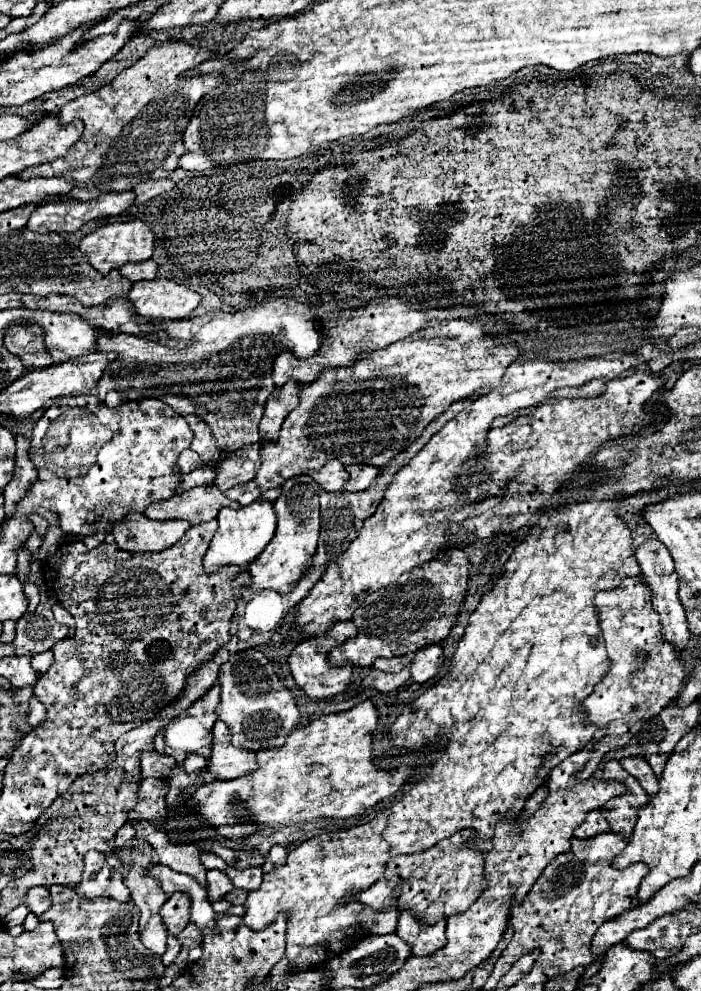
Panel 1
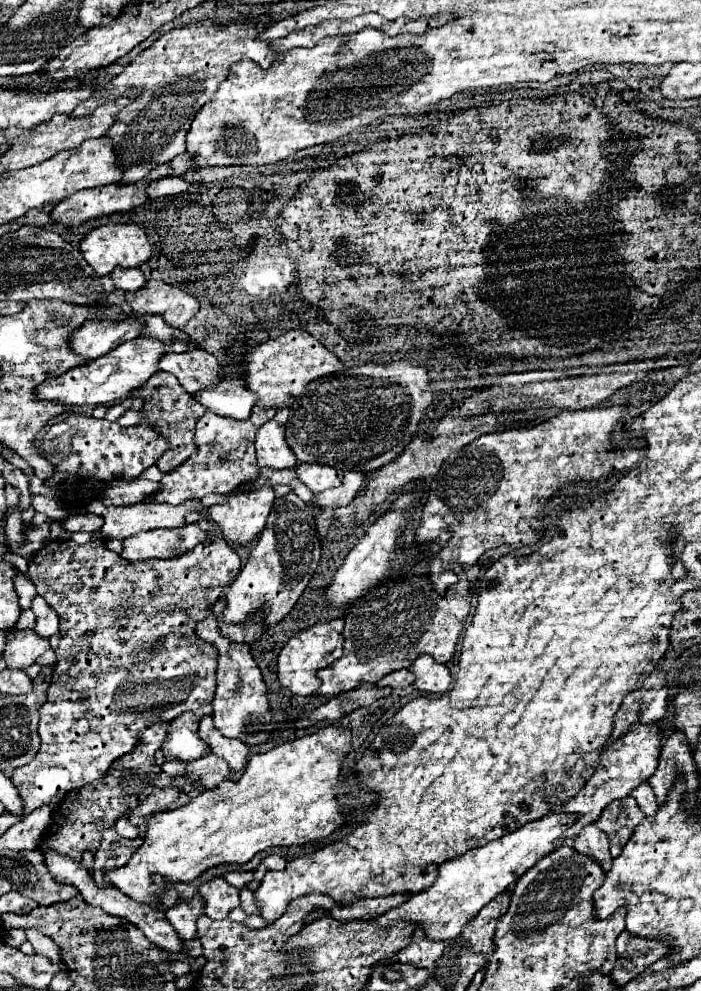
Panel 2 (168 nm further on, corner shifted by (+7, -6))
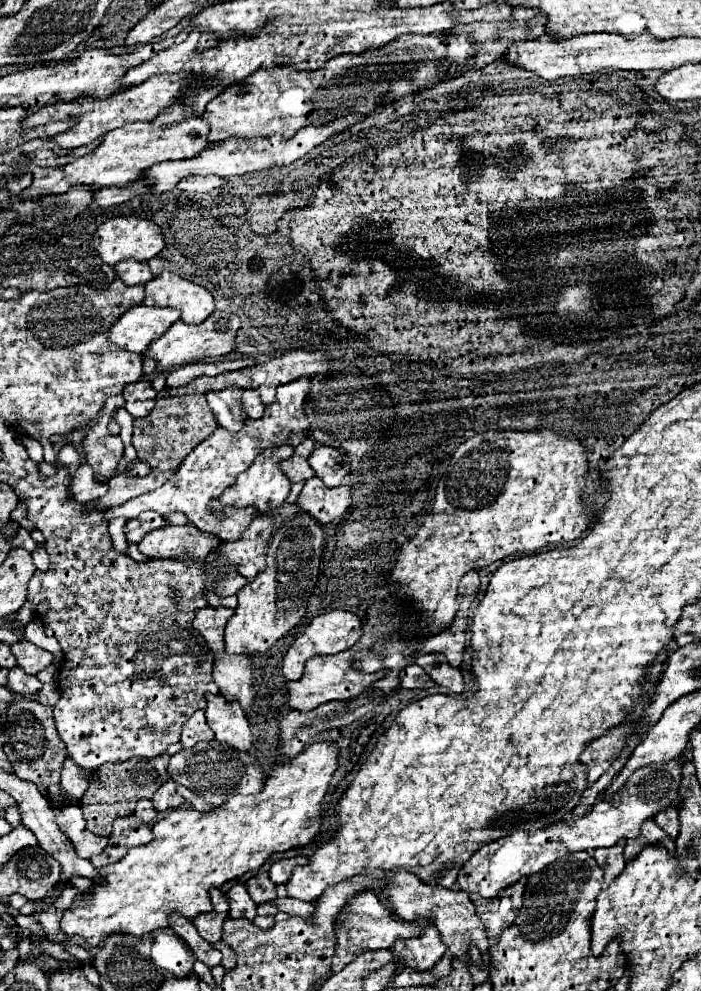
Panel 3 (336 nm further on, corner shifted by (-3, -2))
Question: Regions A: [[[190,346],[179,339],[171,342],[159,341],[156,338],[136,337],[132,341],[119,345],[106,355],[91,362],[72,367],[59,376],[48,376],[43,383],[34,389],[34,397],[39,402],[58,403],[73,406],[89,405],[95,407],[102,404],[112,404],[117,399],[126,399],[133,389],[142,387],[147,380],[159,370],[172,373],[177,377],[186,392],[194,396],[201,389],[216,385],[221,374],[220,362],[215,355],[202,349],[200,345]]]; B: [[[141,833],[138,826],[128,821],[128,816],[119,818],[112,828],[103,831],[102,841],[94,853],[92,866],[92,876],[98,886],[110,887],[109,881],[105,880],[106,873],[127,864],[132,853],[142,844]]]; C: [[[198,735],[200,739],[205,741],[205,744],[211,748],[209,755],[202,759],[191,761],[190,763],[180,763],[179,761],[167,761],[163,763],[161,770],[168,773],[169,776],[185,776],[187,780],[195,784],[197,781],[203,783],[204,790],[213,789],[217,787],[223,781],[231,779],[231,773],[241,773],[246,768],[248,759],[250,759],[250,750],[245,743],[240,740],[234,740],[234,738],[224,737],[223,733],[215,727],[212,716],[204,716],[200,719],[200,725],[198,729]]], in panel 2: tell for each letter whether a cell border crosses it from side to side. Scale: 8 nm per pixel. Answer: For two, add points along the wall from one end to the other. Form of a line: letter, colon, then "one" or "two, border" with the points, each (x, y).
A: two, border (190, 346), (186, 351), (166, 352), (157, 362), (157, 366), (160, 369)
B: two, border (111, 828), (121, 836), (128, 838), (140, 835)
C: two, border (209, 752), (213, 752), (220, 757), (232, 772)

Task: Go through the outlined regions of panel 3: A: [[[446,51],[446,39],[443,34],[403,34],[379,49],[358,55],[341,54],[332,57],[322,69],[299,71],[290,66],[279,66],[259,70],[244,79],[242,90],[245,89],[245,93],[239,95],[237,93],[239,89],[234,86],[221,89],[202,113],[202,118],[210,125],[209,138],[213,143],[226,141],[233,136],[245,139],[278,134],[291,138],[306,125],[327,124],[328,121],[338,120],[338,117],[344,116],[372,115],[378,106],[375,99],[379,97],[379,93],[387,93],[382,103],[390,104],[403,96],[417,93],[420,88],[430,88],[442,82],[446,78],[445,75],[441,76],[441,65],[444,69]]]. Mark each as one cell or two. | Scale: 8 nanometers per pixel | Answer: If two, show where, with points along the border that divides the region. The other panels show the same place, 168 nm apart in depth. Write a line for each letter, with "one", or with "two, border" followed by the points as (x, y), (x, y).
A: one

